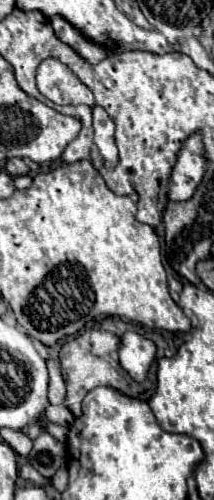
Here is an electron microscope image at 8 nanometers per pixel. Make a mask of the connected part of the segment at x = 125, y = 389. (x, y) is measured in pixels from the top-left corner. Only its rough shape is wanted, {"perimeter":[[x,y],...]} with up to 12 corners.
{"perimeter":[[86,334],[62,346],[66,400],[74,416],[96,386],[150,400],[156,378],[134,382],[94,356]]}

